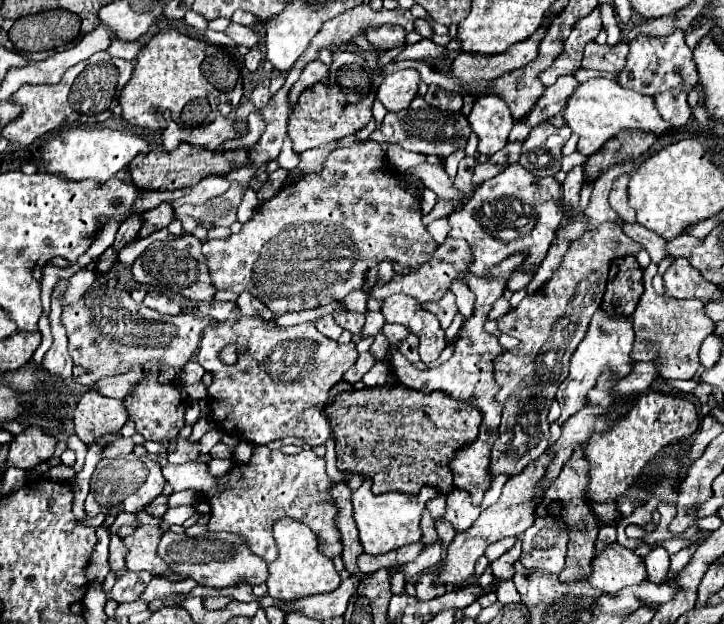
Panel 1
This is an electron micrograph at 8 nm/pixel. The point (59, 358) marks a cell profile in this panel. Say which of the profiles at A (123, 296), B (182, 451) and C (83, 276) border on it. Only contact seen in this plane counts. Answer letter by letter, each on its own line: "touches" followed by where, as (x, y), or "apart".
A: touches (67, 341)
B: apart
C: touches (61, 293)

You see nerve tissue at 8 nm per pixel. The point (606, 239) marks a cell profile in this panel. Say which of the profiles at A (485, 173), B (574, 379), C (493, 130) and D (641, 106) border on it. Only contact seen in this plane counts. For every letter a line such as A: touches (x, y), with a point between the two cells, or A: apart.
A: apart
B: touches (574, 353)
C: apart
D: apart

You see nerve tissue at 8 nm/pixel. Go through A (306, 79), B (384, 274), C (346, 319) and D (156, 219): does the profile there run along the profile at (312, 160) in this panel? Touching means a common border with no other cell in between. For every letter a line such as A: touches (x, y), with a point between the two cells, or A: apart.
A: apart
B: apart
C: apart
D: apart

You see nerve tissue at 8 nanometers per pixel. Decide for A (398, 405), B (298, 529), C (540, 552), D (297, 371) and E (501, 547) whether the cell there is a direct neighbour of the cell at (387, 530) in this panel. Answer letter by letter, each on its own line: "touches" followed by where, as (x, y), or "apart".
A: touches (398, 491)
B: apart
C: apart
D: apart
E: apart

